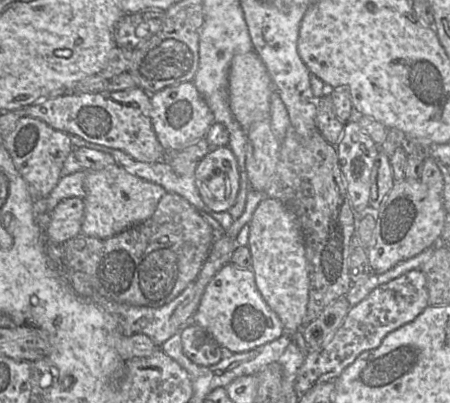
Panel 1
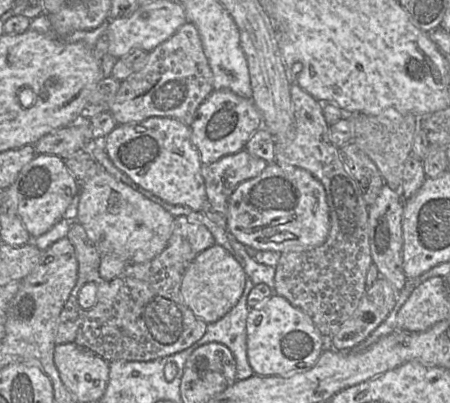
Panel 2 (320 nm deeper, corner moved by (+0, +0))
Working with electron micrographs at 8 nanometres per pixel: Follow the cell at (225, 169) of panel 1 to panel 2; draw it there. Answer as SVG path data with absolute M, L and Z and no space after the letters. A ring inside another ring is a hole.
M268 164L262 173L240 183L228 199L226 231L244 246L278 253L322 245L330 229L323 185L308 171Z

